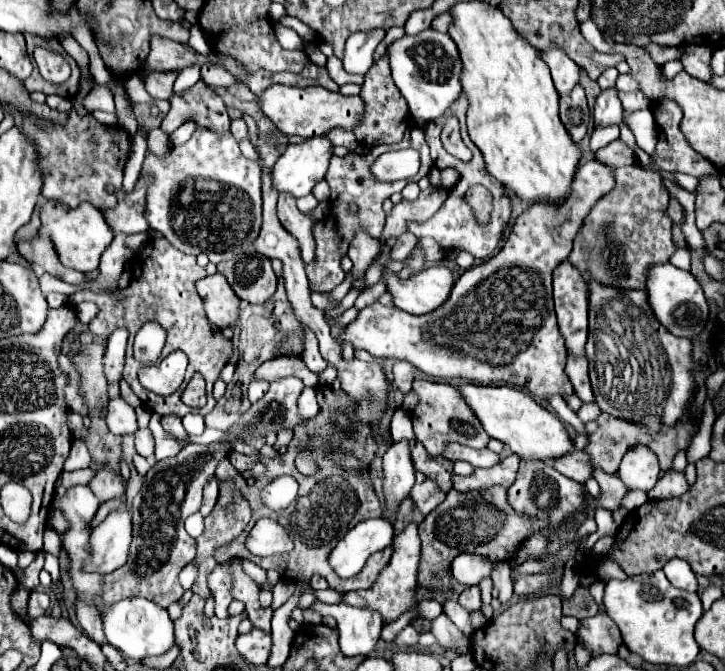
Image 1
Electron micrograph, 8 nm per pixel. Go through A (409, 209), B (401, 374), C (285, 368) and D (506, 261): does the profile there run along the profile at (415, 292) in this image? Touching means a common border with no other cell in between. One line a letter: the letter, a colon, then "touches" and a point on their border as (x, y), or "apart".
A: apart
B: apart
C: apart
D: touches (428, 312)

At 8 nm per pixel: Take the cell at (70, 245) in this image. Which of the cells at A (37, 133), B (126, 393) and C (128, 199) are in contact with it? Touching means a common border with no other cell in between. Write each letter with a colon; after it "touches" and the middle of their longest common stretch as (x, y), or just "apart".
A: touches (76, 206)
B: apart
C: touches (107, 223)

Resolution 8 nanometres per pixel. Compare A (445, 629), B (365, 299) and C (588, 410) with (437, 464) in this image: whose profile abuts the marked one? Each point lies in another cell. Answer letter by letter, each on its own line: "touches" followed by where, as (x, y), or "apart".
A: apart
B: apart
C: apart

